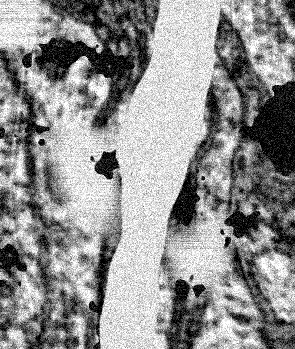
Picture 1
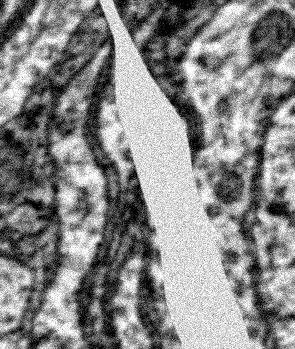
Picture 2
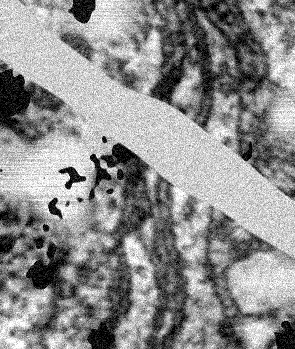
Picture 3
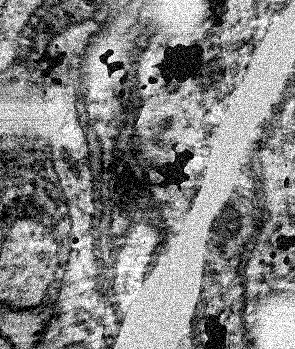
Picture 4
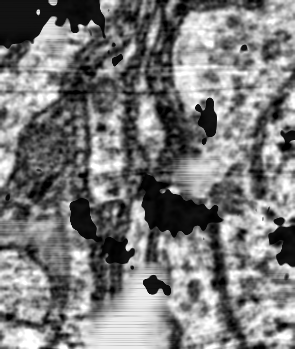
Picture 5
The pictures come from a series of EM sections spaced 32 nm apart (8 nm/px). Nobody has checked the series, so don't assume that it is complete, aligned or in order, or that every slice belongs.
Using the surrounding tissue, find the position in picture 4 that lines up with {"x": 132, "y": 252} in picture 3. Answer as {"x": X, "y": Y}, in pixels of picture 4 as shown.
{"x": 142, "y": 252}

